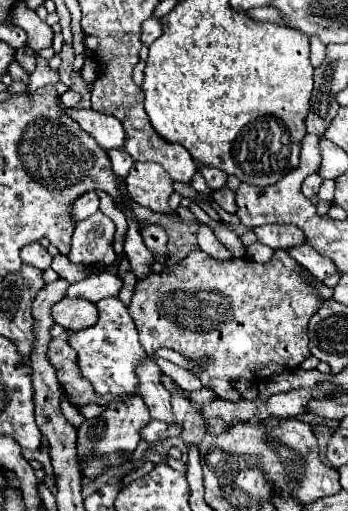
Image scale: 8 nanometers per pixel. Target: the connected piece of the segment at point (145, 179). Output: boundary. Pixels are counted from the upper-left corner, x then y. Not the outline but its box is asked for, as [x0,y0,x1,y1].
[126,162,174,212]

